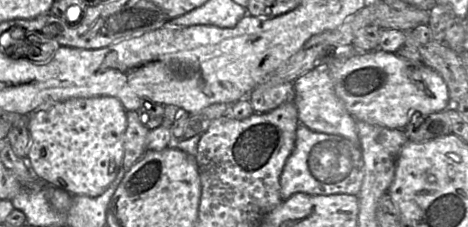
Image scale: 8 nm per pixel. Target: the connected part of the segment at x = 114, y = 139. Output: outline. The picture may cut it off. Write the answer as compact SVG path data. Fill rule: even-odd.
M111 96L71 98L28 115L28 167L45 184L69 194L97 197L123 166L127 111Z

